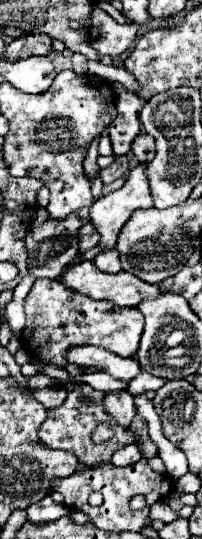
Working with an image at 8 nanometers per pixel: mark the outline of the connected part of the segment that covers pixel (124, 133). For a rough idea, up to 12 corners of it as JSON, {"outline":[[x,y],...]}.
{"outline":[[112,83],[117,115],[108,127],[114,157],[130,151],[147,101]]}

